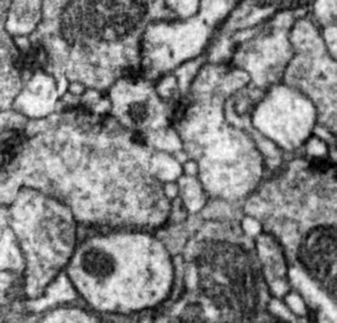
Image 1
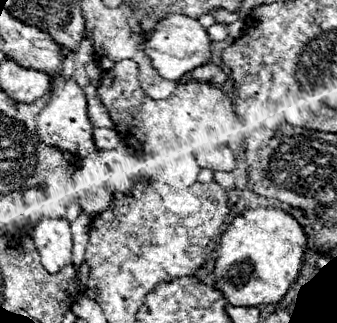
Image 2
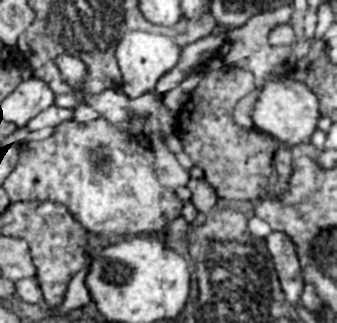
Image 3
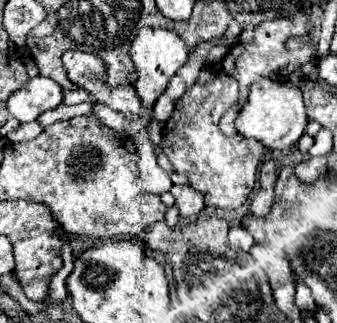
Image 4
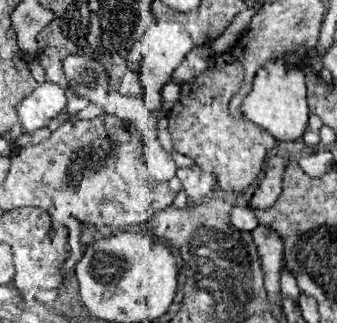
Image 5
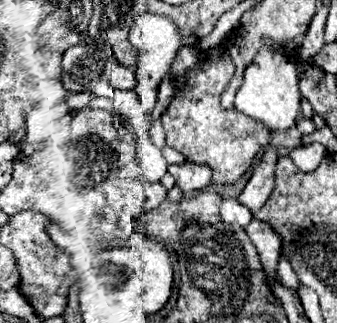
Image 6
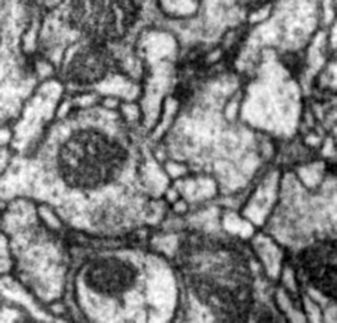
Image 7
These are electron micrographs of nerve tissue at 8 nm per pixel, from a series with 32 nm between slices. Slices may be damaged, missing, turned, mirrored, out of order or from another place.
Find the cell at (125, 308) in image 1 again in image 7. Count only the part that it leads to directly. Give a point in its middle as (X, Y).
(120, 289)

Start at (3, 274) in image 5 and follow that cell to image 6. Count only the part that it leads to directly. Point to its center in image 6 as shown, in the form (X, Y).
(0, 261)

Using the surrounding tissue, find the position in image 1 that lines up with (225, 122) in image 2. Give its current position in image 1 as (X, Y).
(238, 189)

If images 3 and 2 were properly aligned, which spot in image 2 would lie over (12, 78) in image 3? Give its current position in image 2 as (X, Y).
(28, 246)

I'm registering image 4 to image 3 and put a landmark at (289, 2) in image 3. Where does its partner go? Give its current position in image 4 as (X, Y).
(306, 13)

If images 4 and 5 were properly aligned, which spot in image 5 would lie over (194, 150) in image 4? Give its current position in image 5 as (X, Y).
(201, 131)

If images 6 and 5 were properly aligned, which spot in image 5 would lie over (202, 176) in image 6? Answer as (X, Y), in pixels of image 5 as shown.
(210, 180)

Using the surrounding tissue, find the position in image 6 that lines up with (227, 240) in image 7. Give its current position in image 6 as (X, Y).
(223, 225)

